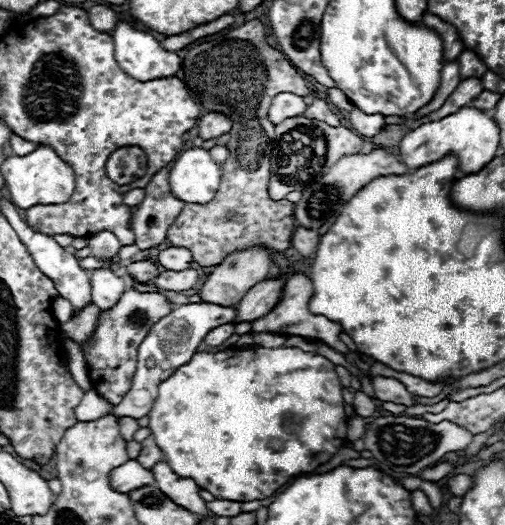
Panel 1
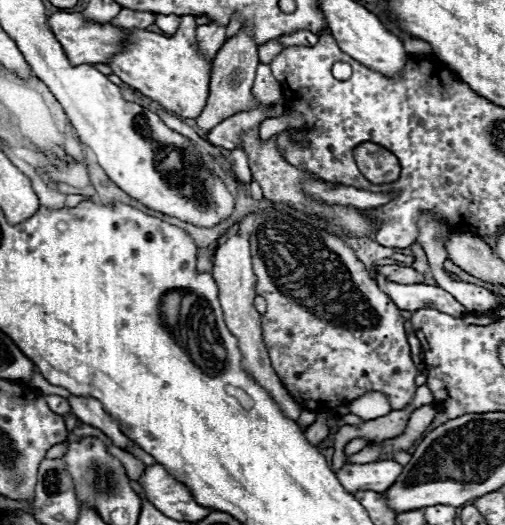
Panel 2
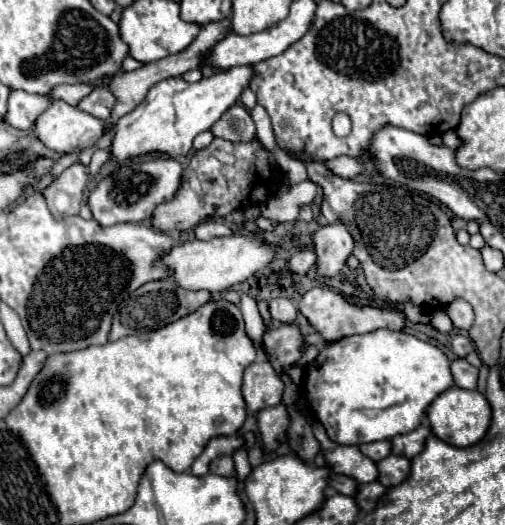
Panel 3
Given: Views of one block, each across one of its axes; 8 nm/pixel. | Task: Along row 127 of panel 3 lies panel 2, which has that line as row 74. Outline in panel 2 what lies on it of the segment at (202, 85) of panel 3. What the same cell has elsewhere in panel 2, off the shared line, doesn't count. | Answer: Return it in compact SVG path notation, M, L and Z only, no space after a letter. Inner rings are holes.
M192 14L182 16L180 28L172 36L162 36L136 28L128 30L128 42L124 50L110 60L110 68L116 76L122 78L122 82L130 84L150 100L162 104L166 110L182 118L200 116L206 104L212 62L200 54L196 42L196 22Z

